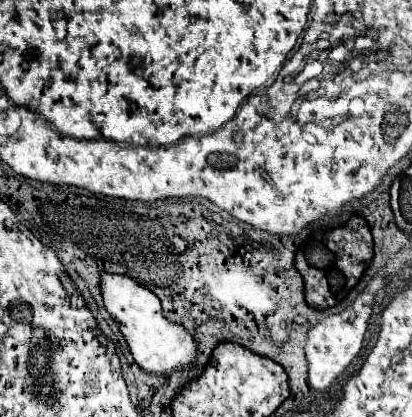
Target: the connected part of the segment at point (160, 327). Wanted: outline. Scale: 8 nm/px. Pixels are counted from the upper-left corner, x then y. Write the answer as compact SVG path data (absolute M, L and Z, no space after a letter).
M102 274L100 288L106 310L120 324L120 332L124 334L136 364L144 372L154 376L170 376L172 372L184 370L196 362L198 354L196 338L182 324L170 322L162 314L160 300L154 292L150 292L148 288L140 286L138 282L126 276L116 276L116 274Z

